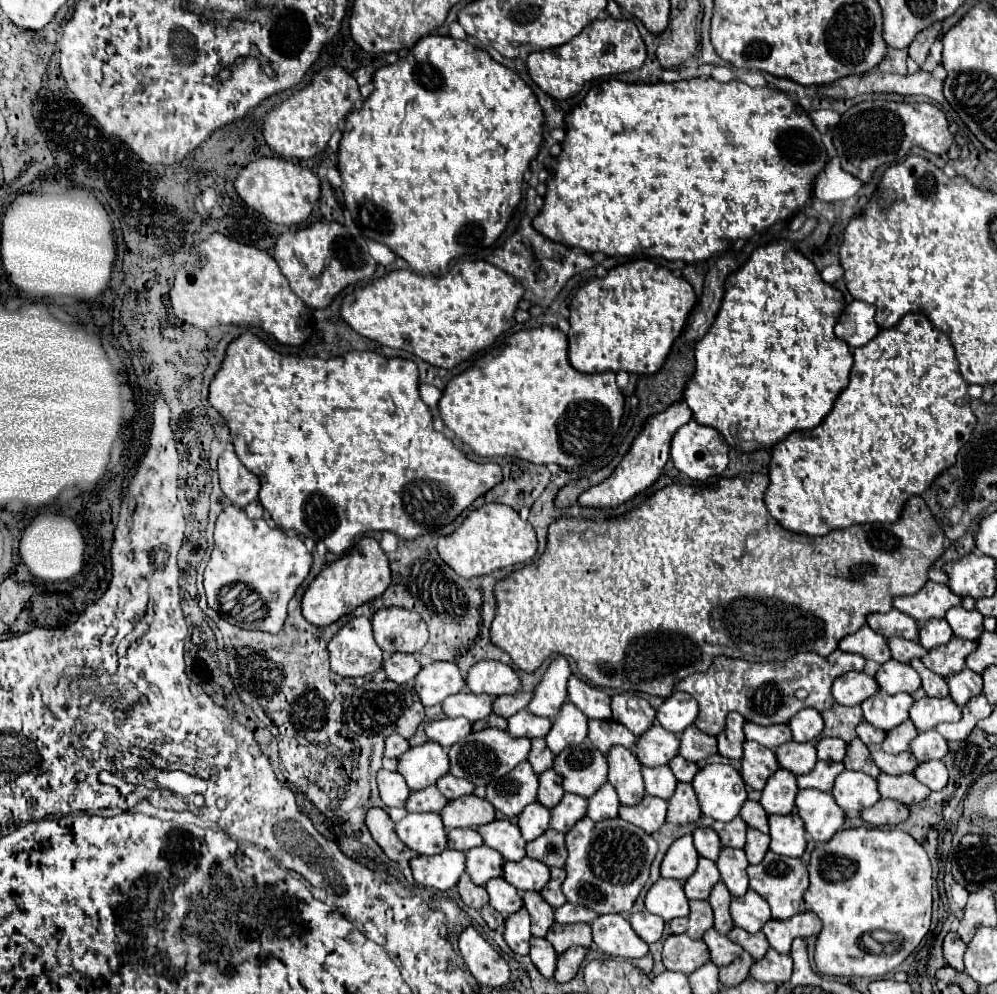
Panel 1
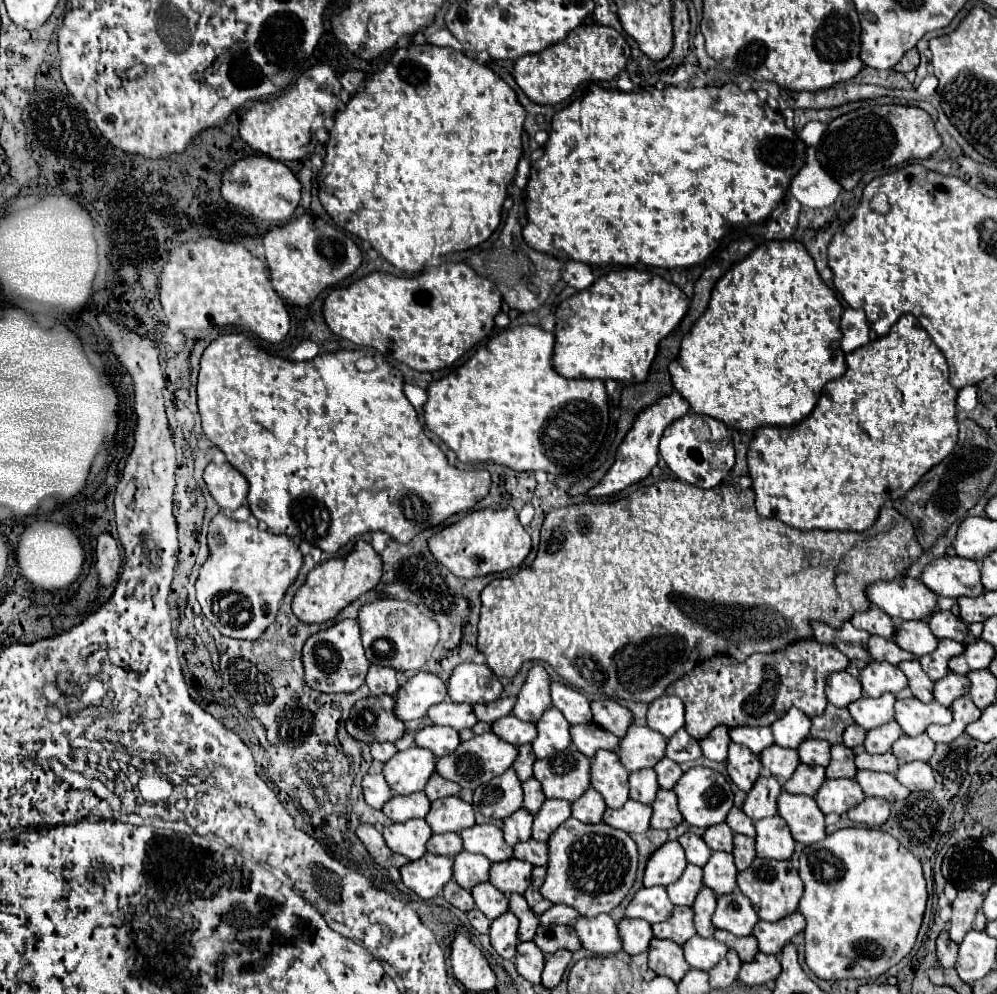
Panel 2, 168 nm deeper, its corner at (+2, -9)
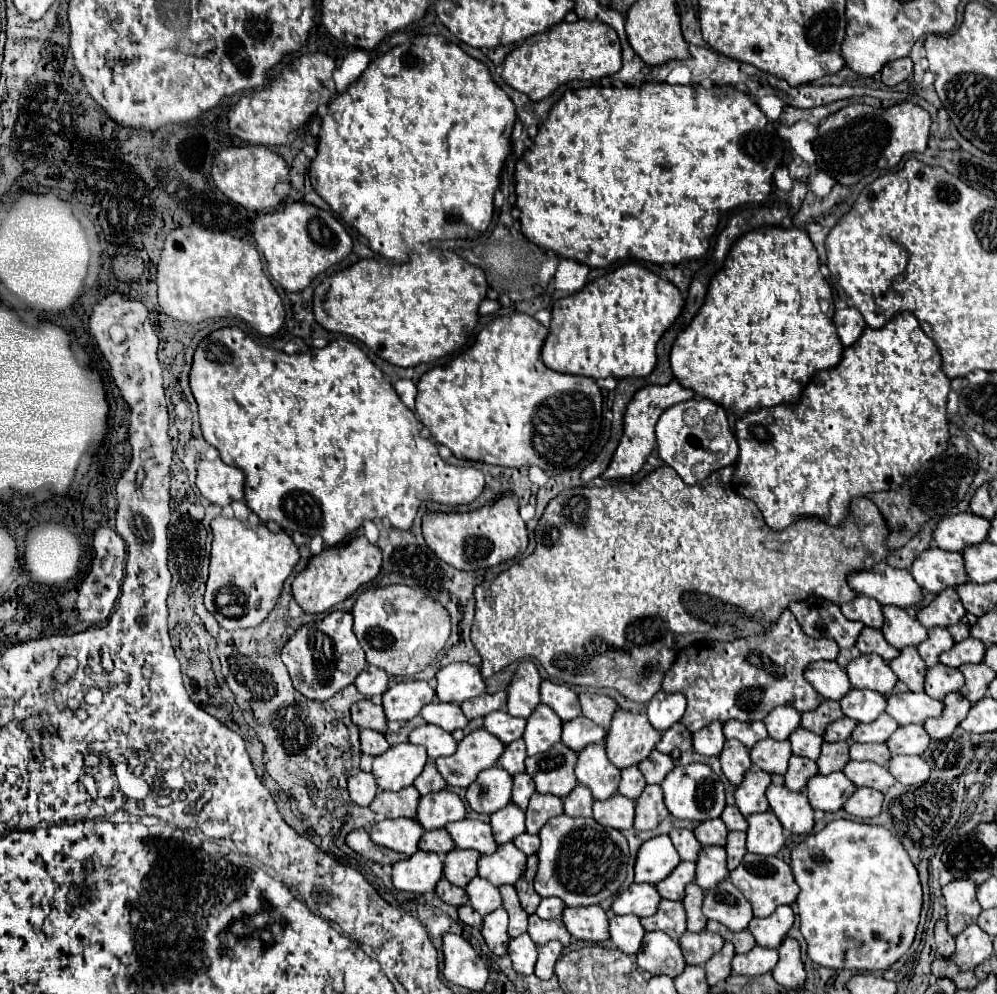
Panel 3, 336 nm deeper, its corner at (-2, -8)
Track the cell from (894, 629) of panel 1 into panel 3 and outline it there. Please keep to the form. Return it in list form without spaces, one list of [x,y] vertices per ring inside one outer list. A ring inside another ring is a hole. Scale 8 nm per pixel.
[[[857,595],[855,601],[851,603],[845,603],[841,605],[841,611],[847,619],[851,621],[861,621],[865,623],[867,627],[873,627],[873,629],[881,629],[883,627],[883,609],[881,605],[871,599],[871,597],[863,597],[863,595]]]

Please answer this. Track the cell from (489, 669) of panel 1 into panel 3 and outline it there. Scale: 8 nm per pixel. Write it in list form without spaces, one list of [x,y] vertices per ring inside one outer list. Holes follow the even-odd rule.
[[[451,663],[437,673],[437,699],[461,705],[485,693],[485,681],[479,667],[471,663]]]

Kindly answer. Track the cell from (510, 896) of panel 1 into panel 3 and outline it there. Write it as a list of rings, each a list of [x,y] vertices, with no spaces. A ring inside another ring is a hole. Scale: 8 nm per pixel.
[[[475,877],[467,887],[465,887],[471,907],[481,913],[487,915],[495,909],[501,907],[501,897],[499,897],[499,889],[495,885],[491,885],[489,881],[483,881],[483,877]]]

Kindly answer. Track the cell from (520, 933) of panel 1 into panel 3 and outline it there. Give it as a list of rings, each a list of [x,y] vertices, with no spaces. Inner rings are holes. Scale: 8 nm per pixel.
[[[499,907],[493,913],[483,917],[481,933],[485,937],[485,943],[489,945],[489,949],[495,955],[505,955],[507,953],[507,945],[509,945],[507,925],[509,925],[509,917],[507,917],[507,911],[503,907]]]

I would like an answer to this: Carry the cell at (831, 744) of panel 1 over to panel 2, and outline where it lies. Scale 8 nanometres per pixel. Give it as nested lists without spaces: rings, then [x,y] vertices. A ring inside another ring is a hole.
[[[807,738],[799,744],[797,748],[799,752],[799,760],[803,764],[819,764],[819,766],[827,766],[827,762],[831,760],[831,744],[825,740],[817,740],[817,738]]]

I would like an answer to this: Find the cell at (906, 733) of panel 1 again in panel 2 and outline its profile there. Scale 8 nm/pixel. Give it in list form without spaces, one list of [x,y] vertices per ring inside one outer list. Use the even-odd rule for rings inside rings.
[[[887,722],[875,730],[869,730],[865,734],[865,742],[863,748],[869,754],[885,754],[891,750],[893,742],[903,734],[903,730],[899,730],[897,722]]]

